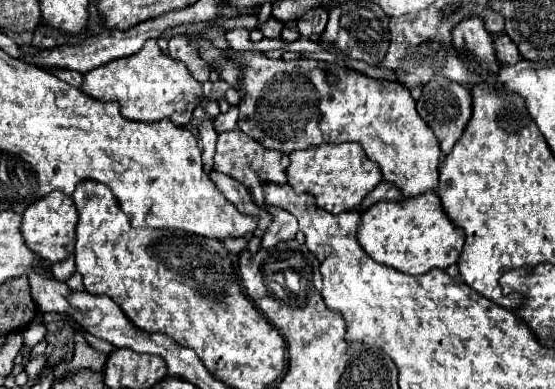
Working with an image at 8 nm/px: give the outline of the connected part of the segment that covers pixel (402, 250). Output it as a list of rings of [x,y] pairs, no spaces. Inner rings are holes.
[[[425,191],[403,201],[379,201],[361,213],[361,227],[357,231],[361,247],[383,265],[401,273],[423,275],[433,267],[447,269],[459,259],[463,247],[463,231],[453,225],[441,207],[435,191]]]

